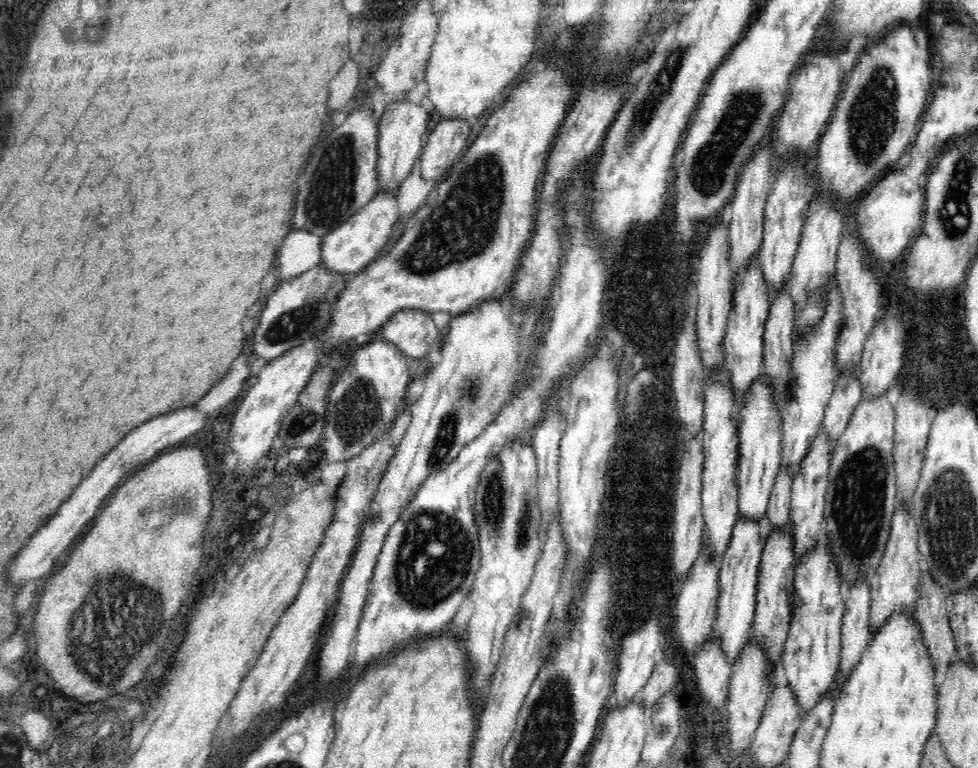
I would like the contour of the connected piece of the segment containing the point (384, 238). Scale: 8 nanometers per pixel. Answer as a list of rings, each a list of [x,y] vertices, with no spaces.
[[[380,189],[366,206],[360,208],[342,226],[322,237],[321,264],[325,266],[326,270],[338,274],[354,275],[380,256],[380,250],[388,244],[392,228],[398,221],[398,193],[398,189],[392,190],[392,192],[385,192],[385,189]]]

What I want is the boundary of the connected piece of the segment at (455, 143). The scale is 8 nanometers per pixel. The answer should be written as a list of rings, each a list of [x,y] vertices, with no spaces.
[[[444,118],[429,133],[428,142],[418,158],[419,171],[426,180],[439,180],[457,165],[456,158],[468,148],[468,120]]]

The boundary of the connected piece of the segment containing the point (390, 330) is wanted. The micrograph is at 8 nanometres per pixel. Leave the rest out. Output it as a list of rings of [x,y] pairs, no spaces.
[[[416,309],[396,312],[379,331],[379,336],[415,360],[428,355],[428,348],[442,334],[430,313]]]

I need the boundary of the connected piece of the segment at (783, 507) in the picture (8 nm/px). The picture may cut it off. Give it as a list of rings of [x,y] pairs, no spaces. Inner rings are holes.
[[[781,465],[767,506],[767,515],[772,528],[783,527],[786,523],[790,523],[792,483],[793,476],[790,469]]]

